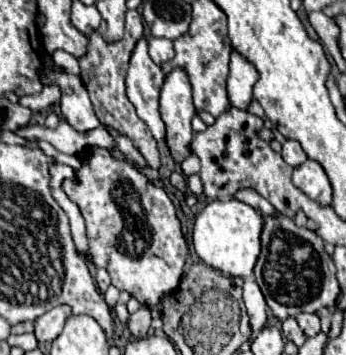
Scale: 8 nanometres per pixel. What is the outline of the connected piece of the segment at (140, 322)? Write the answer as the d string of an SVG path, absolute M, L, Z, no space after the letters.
M141 307L137 313L129 317L129 331L135 339L143 339L149 331L149 325L151 325L151 313L147 307Z

